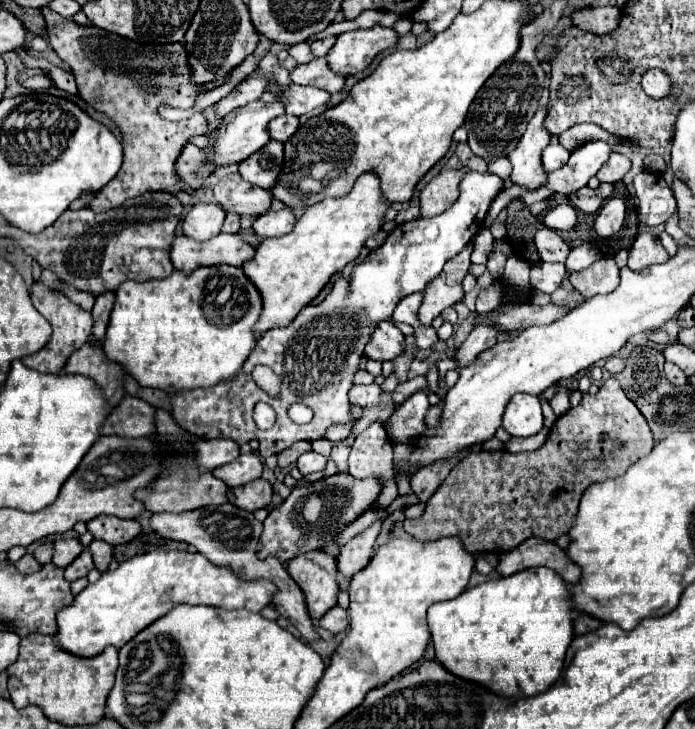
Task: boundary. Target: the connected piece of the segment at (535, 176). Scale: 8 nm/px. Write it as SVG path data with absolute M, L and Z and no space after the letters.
M540 108L528 122L528 130L518 142L516 150L508 156L512 162L510 180L528 190L538 190L546 184L548 172L542 168L542 150L550 144L550 134L544 128L546 110Z

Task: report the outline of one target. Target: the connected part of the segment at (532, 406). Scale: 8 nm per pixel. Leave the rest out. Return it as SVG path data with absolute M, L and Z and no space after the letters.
M514 394L510 404L506 406L502 428L510 436L534 436L542 430L542 408L538 396L530 394Z

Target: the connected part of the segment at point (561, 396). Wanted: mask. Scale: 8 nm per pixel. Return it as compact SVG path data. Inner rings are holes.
M556 386L556 394L550 400L550 406L552 406L552 410L554 410L556 416L562 416L570 408L568 398L570 398L570 390L566 386Z

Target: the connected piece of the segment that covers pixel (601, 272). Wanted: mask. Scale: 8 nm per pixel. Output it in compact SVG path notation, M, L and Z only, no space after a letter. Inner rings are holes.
M602 258L582 272L572 272L568 278L576 292L584 298L592 298L596 294L612 292L620 282L620 270L612 258Z

